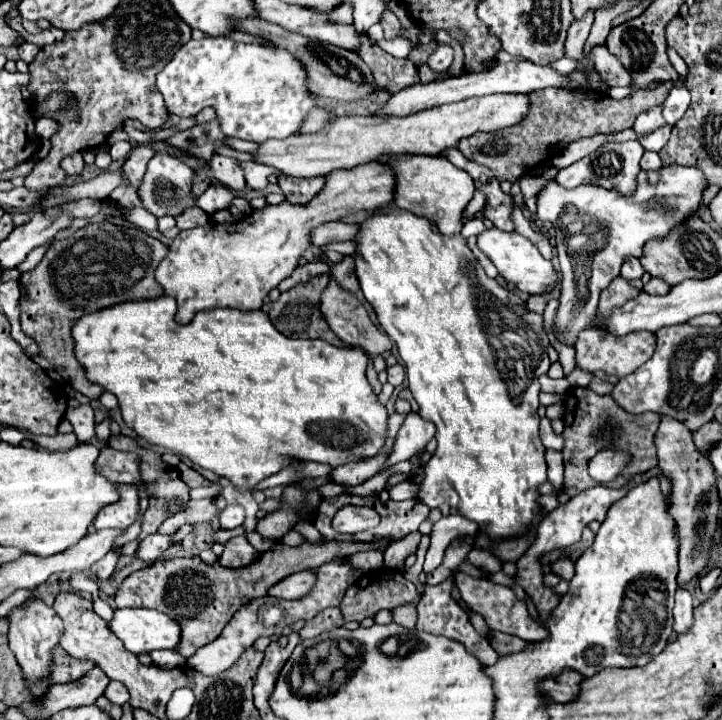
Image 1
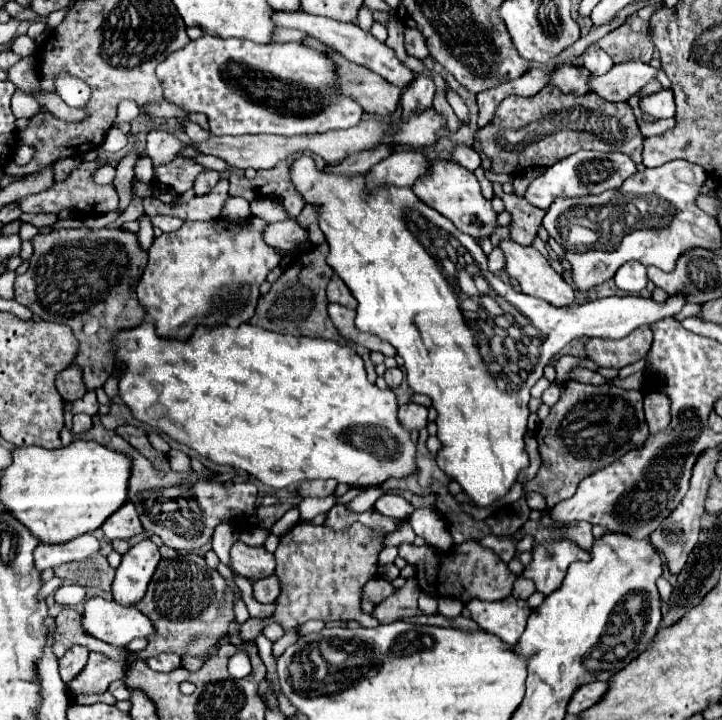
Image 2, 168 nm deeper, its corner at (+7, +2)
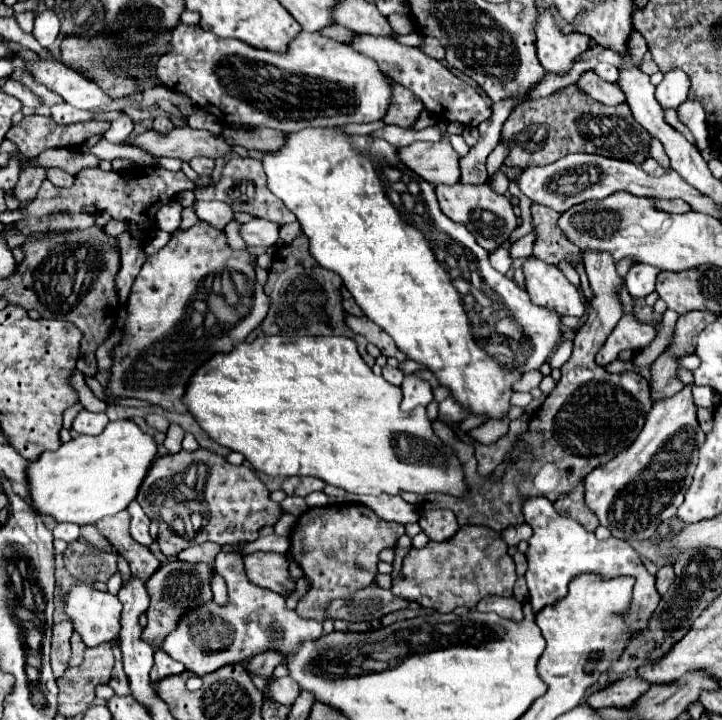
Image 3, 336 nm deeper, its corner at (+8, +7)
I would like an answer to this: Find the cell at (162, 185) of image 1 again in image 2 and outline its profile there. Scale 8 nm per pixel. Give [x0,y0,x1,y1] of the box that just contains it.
[145,131,183,169]

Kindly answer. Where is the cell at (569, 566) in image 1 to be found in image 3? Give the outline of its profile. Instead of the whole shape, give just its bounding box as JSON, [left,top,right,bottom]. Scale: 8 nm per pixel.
[522,496,660,636]

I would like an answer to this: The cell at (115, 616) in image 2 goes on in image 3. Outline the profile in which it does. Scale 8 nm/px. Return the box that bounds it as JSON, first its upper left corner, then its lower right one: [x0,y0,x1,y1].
[64,584,122,648]

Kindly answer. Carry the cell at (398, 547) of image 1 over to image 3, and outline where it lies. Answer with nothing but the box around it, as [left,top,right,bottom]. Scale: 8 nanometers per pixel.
[392,526,516,614]

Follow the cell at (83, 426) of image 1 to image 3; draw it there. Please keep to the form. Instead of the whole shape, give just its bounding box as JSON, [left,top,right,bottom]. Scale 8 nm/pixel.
[74,410,108,436]

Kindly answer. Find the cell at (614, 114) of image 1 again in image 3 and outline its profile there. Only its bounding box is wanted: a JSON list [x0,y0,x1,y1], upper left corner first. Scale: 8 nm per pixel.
[502,86,650,168]

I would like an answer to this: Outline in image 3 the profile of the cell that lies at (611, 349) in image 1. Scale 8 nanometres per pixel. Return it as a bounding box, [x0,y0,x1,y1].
[596,314,656,366]

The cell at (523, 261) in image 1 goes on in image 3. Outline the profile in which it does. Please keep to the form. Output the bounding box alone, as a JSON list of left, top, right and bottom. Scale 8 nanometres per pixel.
[524,258,584,316]

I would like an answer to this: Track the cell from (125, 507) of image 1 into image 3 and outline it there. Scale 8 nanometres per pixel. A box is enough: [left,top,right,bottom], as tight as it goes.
[128,502,152,546]

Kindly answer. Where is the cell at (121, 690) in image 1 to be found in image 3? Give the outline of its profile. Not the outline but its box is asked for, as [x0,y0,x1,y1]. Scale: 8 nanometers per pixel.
[110,644,130,696]

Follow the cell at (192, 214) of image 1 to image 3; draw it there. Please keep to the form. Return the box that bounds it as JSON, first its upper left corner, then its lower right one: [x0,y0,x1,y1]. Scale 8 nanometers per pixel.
[156,202,182,234]

